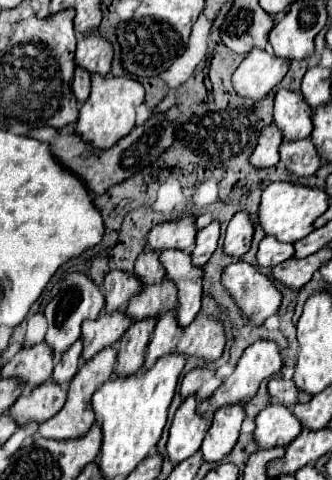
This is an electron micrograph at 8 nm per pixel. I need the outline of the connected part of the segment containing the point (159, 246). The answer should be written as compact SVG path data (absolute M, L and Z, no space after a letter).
M179 217L177 221L155 225L147 235L147 247L151 251L191 251L195 245L195 221L191 217Z

